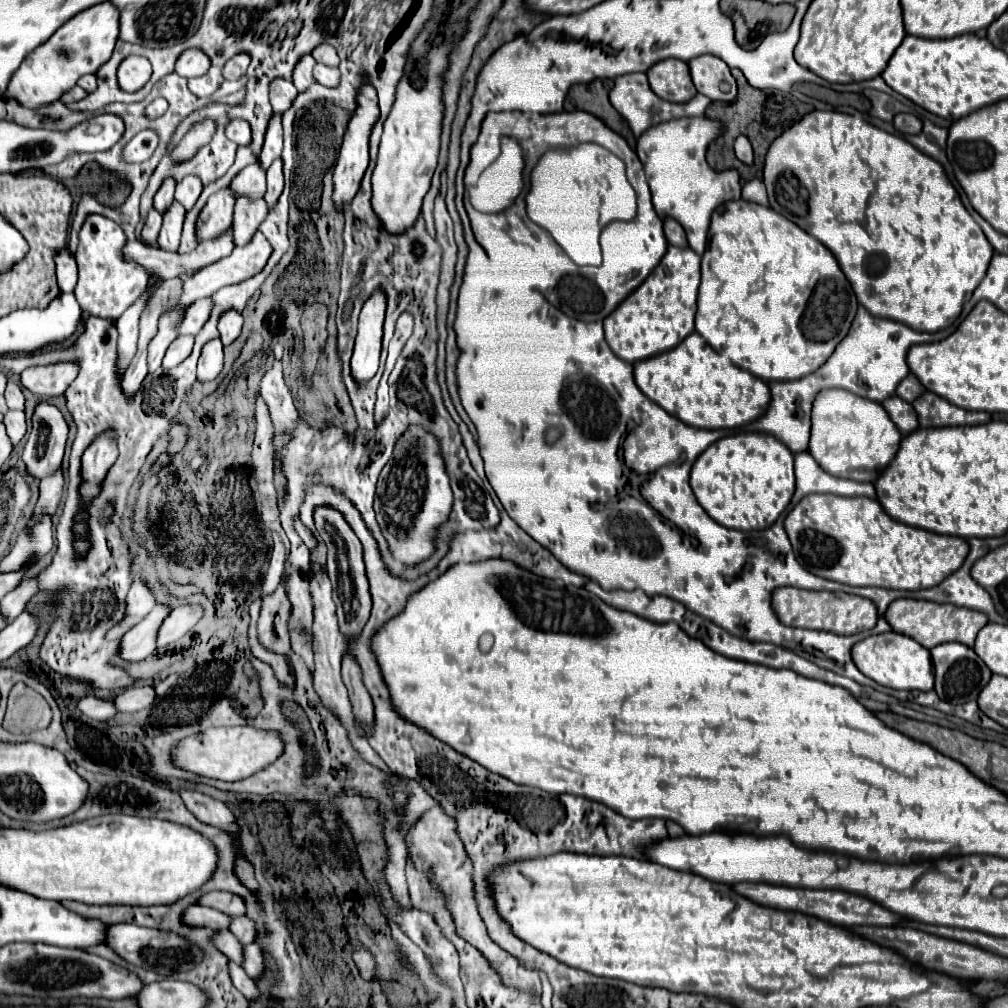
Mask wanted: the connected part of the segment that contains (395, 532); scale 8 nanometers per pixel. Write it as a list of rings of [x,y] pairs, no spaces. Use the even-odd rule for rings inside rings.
[[[411,424],[395,444],[393,458],[383,466],[375,494],[377,524],[389,544],[395,560],[405,566],[415,566],[435,552],[435,536],[453,508],[453,492],[439,442],[421,424]]]

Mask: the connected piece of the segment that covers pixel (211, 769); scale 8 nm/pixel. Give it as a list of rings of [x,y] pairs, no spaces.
[[[221,726],[207,728],[185,740],[181,740],[173,750],[173,760],[177,766],[191,770],[205,778],[217,780],[243,780],[263,770],[267,764],[273,764],[283,754],[283,736],[279,732],[261,730],[255,726]]]

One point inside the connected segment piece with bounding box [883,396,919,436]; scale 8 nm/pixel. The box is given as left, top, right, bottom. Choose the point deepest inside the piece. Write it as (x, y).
(901, 412)

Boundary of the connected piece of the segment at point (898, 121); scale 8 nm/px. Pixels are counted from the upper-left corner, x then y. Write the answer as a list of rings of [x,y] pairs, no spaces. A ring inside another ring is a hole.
[[[897,114],[893,118],[893,126],[901,134],[919,134],[921,128],[923,128],[921,120],[917,116],[913,116],[913,114]]]

